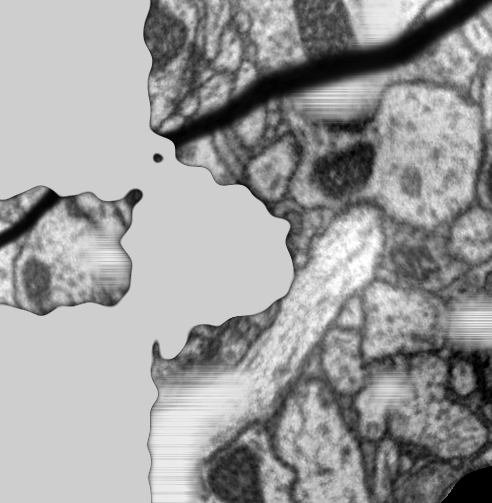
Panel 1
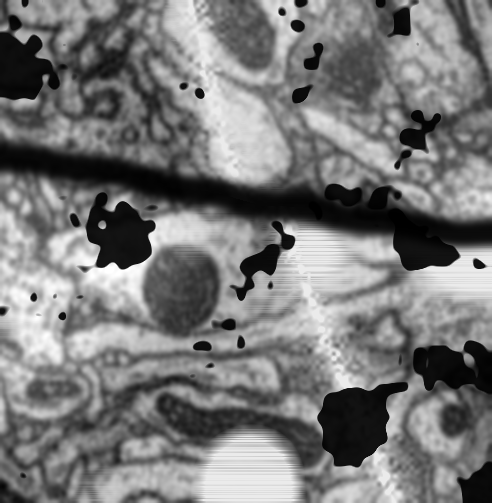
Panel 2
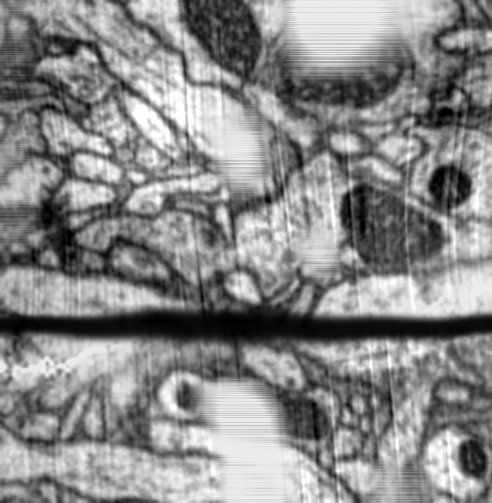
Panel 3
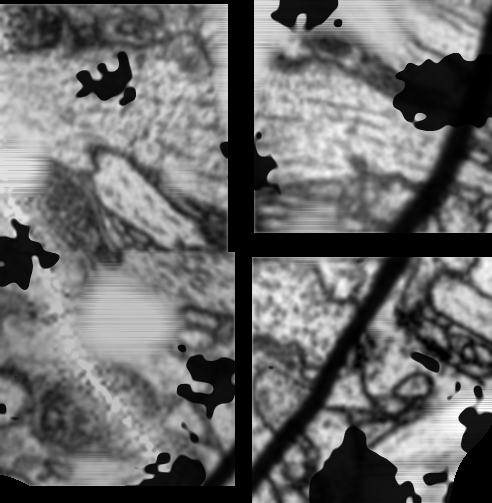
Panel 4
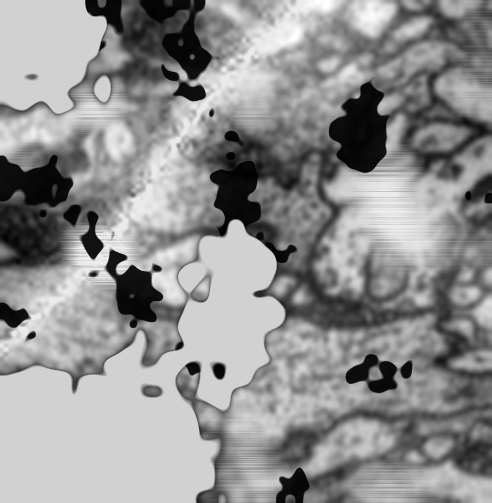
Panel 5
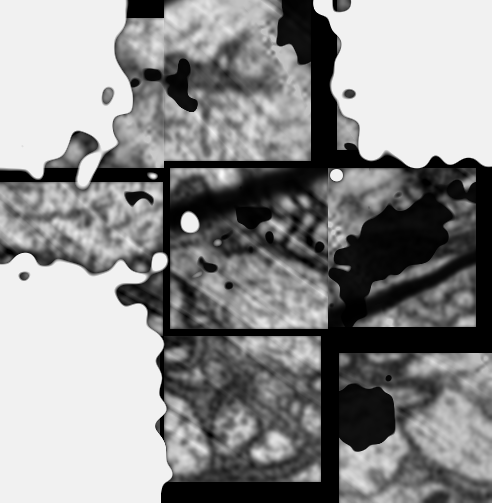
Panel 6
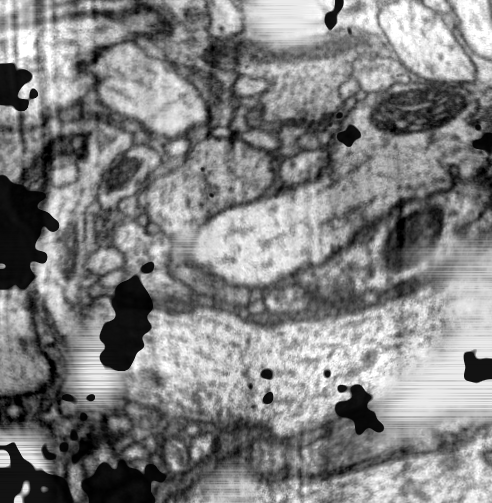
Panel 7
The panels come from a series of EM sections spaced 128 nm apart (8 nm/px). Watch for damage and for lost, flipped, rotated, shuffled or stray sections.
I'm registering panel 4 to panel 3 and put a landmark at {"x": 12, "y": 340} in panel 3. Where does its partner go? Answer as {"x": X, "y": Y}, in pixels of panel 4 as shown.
{"x": 476, "y": 174}

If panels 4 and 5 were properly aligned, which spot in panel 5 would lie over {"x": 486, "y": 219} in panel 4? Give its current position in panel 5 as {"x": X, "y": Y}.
{"x": 477, "y": 325}

